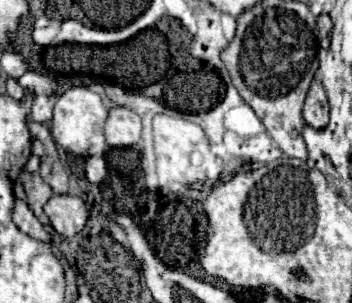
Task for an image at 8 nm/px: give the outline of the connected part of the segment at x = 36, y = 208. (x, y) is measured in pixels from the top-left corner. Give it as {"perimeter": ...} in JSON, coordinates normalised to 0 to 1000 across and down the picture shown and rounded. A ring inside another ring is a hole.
{"perimeter":[[[63,568],[57,601],[68,607],[74,667],[80,667],[85,693],[97,700],[97,713],[102,713],[125,746],[136,746],[142,726],[136,726],[136,713],[125,706],[119,680],[148,653],[148,640],[153,640],[148,620],[114,587],[114,574],[74,574],[74,568]]]}

